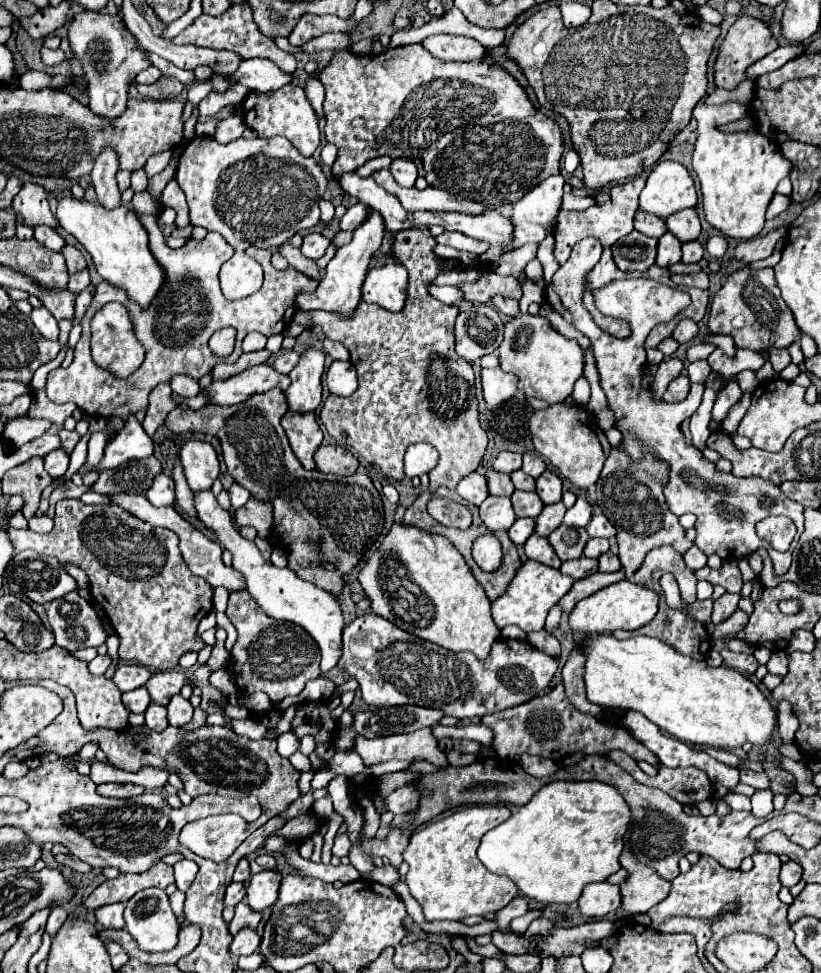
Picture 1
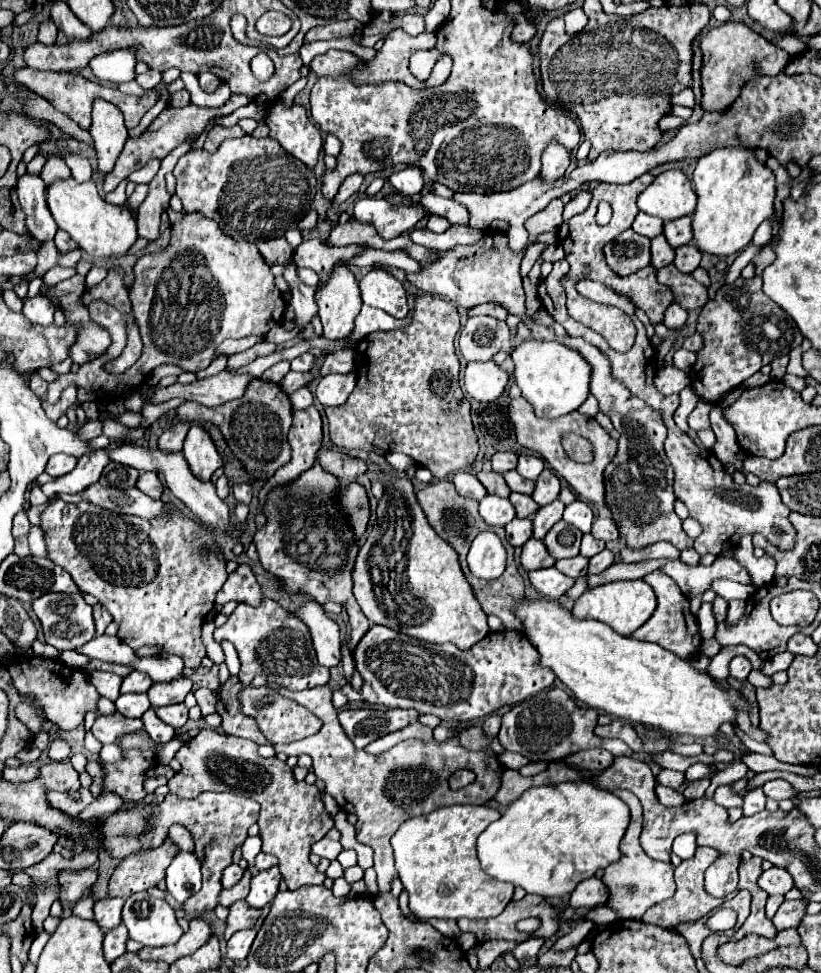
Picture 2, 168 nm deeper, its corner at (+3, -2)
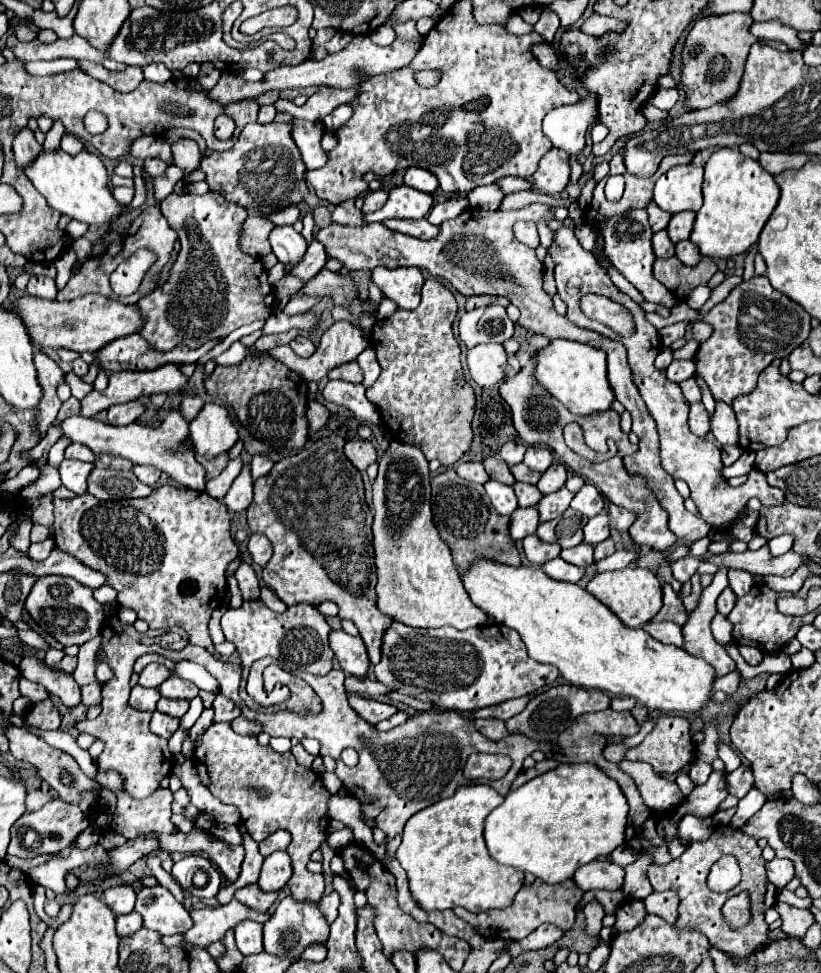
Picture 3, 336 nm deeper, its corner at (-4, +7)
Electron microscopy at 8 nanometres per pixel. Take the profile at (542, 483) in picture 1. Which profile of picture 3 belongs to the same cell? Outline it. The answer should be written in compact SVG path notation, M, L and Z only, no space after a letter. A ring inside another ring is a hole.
M553 461L553 465L539 479L537 487L543 491L543 495L549 495L559 491L565 485L565 479L567 479L567 469L559 461Z

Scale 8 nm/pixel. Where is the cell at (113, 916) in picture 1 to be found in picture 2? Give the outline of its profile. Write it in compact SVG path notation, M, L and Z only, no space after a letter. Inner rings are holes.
M104 898L104 900L98 900L94 904L94 920L104 930L116 928L122 922L122 906L124 906L124 898Z

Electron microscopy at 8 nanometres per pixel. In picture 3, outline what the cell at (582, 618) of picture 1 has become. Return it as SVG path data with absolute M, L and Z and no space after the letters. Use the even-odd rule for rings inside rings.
M625 567L619 571L599 573L589 581L587 591L593 597L597 597L603 605L607 605L629 627L639 627L639 625L649 623L663 607L663 593L661 593L659 577L653 571L641 569L641 567Z

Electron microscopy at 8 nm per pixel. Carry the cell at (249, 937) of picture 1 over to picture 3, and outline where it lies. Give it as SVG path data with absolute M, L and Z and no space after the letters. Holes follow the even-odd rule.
M245 921L235 927L235 941L243 955L253 955L263 951L263 925L257 921Z

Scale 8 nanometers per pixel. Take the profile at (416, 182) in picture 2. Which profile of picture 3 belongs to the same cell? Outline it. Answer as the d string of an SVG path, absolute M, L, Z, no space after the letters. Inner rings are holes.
M409 167L405 171L405 177L403 177L403 183L413 187L413 189L419 189L419 191L425 191L425 193L433 193L437 187L439 187L439 181L433 173L421 169L421 167Z

